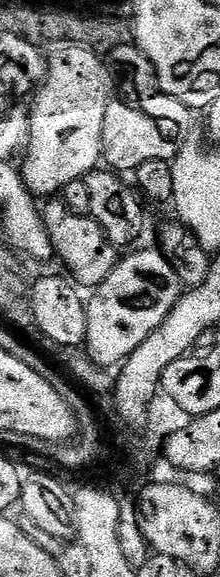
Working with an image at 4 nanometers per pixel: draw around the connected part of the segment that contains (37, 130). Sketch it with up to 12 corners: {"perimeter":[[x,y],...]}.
{"perimeter":[[60,46],[29,109],[37,197],[97,171],[110,99],[97,53]]}

